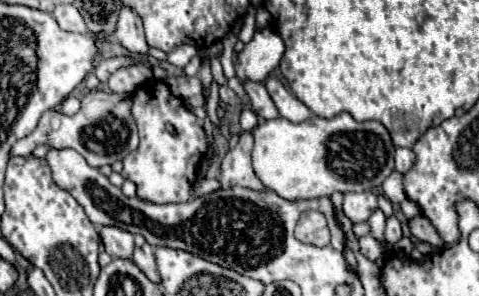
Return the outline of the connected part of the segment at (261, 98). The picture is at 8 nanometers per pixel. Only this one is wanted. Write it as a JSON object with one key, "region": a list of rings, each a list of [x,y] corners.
{"region":[[[245,79],[243,87],[251,99],[251,107],[253,107],[255,115],[259,115],[263,119],[277,119],[279,117],[279,113],[277,113],[277,109],[275,109],[275,105],[273,105],[263,83],[255,83],[255,81]]]}

